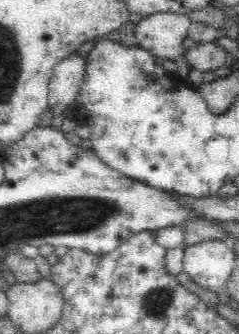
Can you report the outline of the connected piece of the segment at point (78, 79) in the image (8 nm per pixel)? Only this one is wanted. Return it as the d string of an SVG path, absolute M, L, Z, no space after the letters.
M72 52L63 57L49 77L48 109L56 117L61 116L67 105L75 103L86 72L87 55Z

